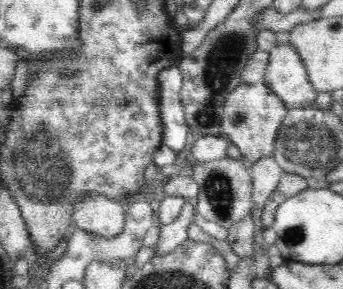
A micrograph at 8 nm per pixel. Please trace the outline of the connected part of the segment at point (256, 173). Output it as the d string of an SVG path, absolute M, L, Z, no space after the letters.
M273 156L259 158L251 166L252 200L254 206L262 207L271 198L277 188L284 170L279 168Z

